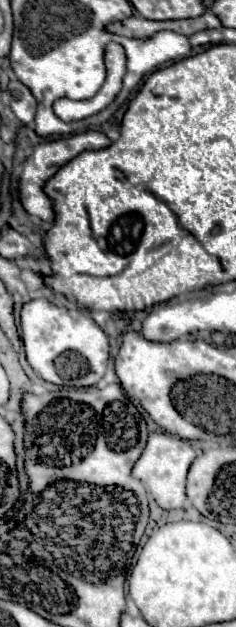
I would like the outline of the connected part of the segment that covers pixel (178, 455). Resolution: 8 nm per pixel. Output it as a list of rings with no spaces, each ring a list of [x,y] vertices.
[[[152,433],[142,457],[136,461],[132,469],[132,475],[144,483],[146,491],[162,509],[178,509],[186,501],[186,475],[194,459],[196,449],[190,443],[178,437],[170,437],[166,433]]]

